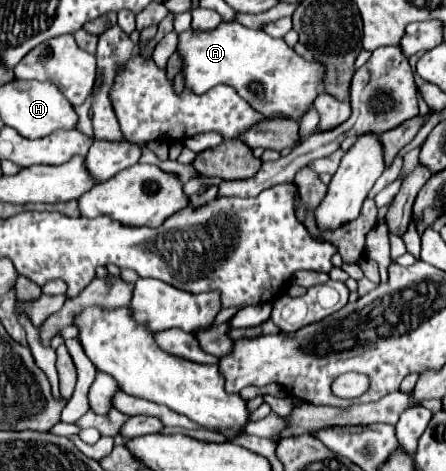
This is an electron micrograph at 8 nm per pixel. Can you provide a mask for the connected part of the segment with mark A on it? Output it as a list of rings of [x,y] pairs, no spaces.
[[[221,22],[213,30],[189,28],[185,32],[179,32],[177,54],[181,58],[181,76],[183,76],[187,90],[205,94],[209,88],[213,88],[217,84],[229,84],[237,90],[237,94],[243,100],[247,100],[255,110],[259,110],[267,116],[285,114],[291,120],[299,120],[305,114],[305,110],[313,104],[317,94],[321,92],[323,64],[307,62],[293,48],[289,48],[283,40],[275,40],[275,38],[267,36],[267,32],[247,28],[239,22]]]

